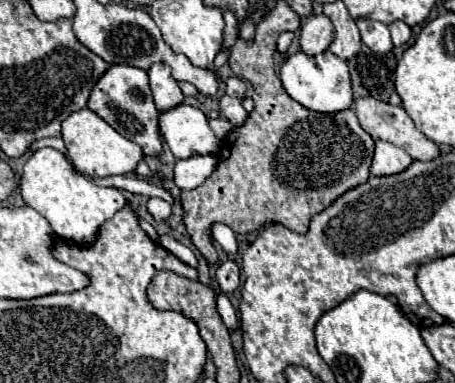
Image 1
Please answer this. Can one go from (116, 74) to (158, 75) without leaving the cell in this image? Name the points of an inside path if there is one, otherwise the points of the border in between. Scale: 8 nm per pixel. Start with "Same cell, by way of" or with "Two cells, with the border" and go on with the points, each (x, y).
Two cells, with the border (148, 71), (150, 88), (154, 97), (154, 102), (156, 108), (160, 112)

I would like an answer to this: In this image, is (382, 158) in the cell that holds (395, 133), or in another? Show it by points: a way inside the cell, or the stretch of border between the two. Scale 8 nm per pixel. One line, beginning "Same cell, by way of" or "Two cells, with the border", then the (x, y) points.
Two cells, with the border (374, 140), (388, 141), (389, 143), (396, 145), (397, 147), (401, 147), (401, 149), (404, 149), (411, 156), (411, 159), (414, 160)

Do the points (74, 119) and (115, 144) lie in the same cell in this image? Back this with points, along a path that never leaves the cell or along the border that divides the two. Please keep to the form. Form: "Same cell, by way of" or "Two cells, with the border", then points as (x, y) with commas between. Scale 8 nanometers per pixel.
Same cell, by way of (102, 128)

